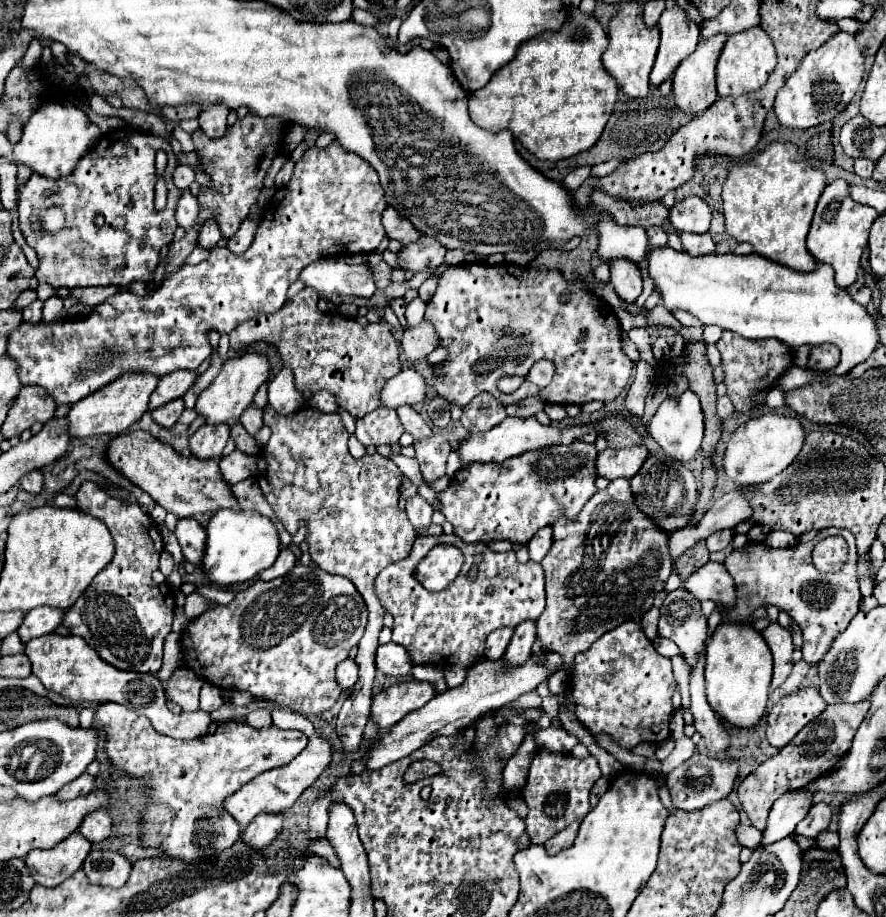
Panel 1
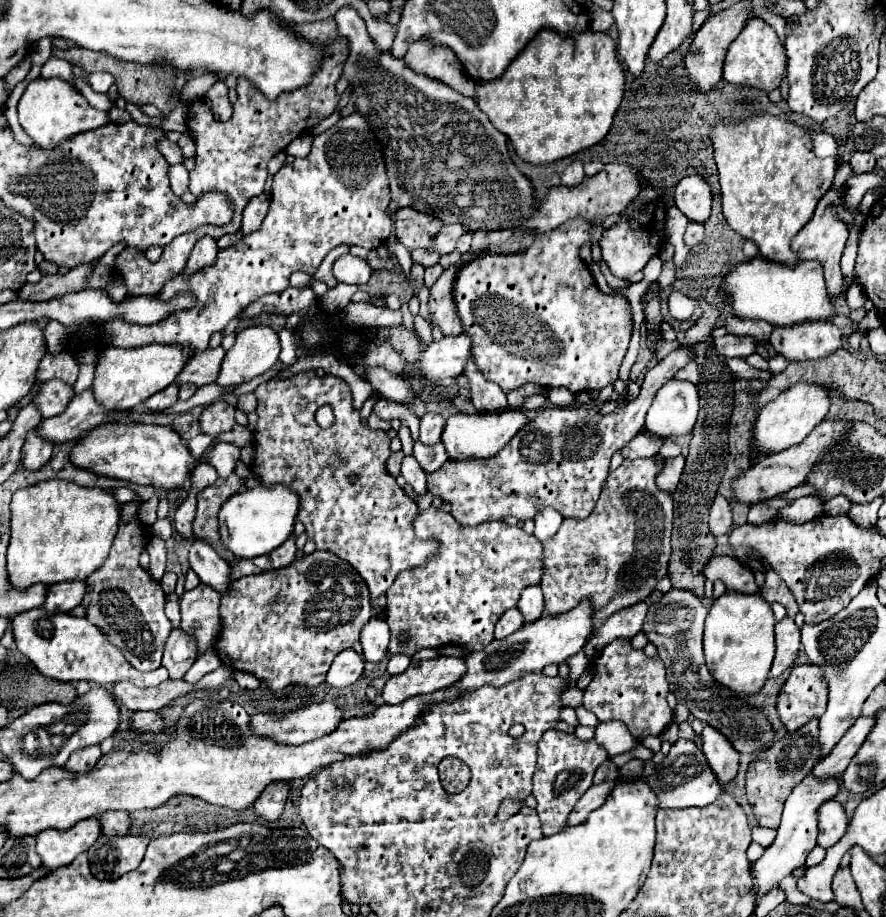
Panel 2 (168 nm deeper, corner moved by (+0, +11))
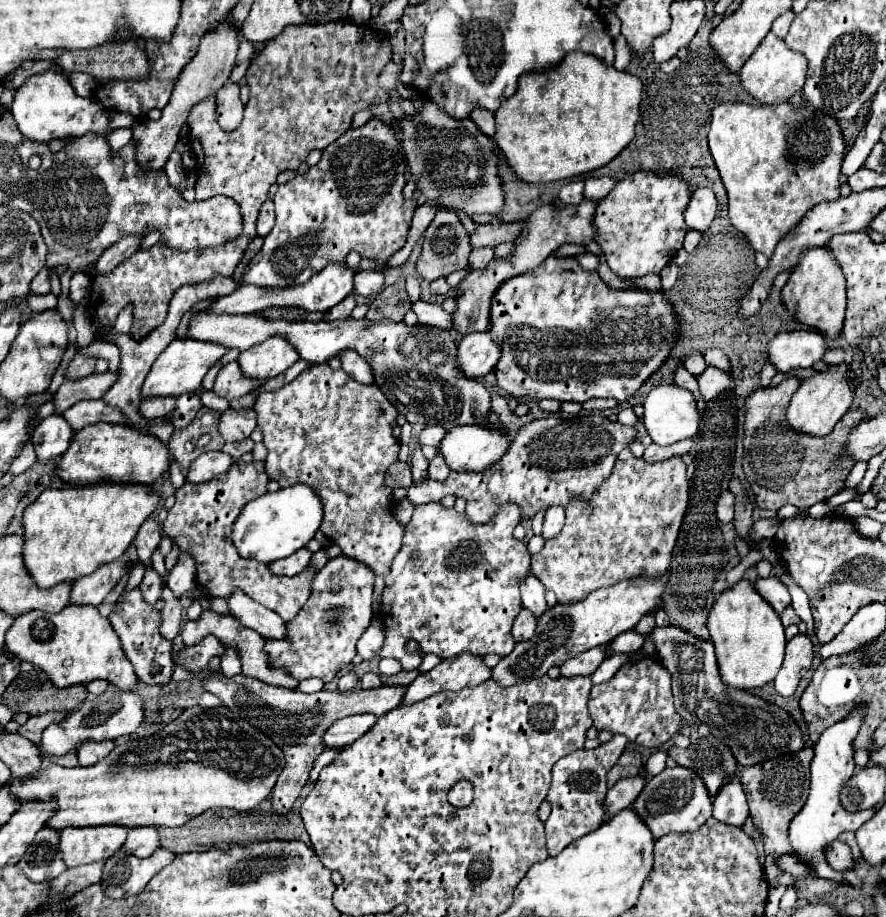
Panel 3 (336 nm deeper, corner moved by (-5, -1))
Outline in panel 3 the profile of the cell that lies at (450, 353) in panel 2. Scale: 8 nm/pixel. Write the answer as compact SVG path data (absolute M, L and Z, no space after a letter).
M488 332L464 336L464 340L458 344L456 370L466 378L478 380L494 370L498 358L500 352Z

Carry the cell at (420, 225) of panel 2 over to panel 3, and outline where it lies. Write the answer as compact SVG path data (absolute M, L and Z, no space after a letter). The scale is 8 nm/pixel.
M438 210L438 214L434 216L434 220L430 222L430 226L424 232L424 244L422 244L420 258L416 262L416 270L424 280L432 282L432 280L436 280L440 276L448 276L454 270L466 268L468 266L468 254L470 254L468 232L462 226L462 222L456 216L456 212Z

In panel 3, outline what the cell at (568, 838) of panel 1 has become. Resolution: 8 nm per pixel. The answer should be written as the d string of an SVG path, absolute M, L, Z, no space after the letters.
M634 776L634 778L624 778L616 786L612 786L604 798L604 812L608 818L612 818L616 812L620 812L626 806L632 806L640 790L644 788L644 778Z

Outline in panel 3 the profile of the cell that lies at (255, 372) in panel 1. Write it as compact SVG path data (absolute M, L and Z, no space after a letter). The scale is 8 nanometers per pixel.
M268 338L262 344L256 344L238 356L240 370L250 380L274 378L288 370L298 360L296 350L286 342L276 338Z

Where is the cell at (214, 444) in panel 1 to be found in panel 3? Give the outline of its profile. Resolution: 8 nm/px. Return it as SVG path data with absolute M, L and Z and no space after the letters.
M226 410L220 416L220 424L218 424L218 432L222 436L224 442L242 442L246 440L252 430L256 428L256 414L254 410L250 412L238 412L238 410Z

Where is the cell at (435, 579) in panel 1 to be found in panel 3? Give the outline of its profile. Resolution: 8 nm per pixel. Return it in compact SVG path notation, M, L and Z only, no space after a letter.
M324 362L310 366L280 390L260 394L256 398L254 412L268 448L268 458L264 462L268 478L278 482L280 488L288 488L292 484L310 486L322 502L324 518L320 530L324 536L332 544L340 546L342 556L368 566L374 576L386 578L406 532L404 526L394 518L394 494L384 486L384 472L398 460L398 440L392 436L392 422L398 414L396 408L388 402L378 386L362 386L354 382L342 368L332 370Z

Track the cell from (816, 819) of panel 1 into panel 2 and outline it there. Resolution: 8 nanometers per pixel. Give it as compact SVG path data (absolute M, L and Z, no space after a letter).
M835 800L825 802L818 810L817 845L821 848L831 848L845 836L847 826L849 826L849 820L843 806Z

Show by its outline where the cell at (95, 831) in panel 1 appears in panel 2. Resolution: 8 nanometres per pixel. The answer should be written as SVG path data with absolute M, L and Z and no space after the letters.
M105 812L99 816L103 824L103 834L123 836L131 830L131 818L127 812Z

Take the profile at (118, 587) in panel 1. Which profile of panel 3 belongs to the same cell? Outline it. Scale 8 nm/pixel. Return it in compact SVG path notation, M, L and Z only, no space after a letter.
M140 588L128 590L120 596L120 600L114 604L114 610L110 614L110 624L112 630L118 634L122 650L126 654L126 658L132 662L136 676L144 682L144 684L168 684L168 680L172 678L174 672L174 664L172 664L172 642L166 640L160 634L160 624L162 624L162 612L156 610L152 604L148 604L142 598Z

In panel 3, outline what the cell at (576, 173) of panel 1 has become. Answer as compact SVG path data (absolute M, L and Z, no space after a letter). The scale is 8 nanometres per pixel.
M584 180L564 184L558 194L558 200L562 204L578 204L580 200L584 200Z

